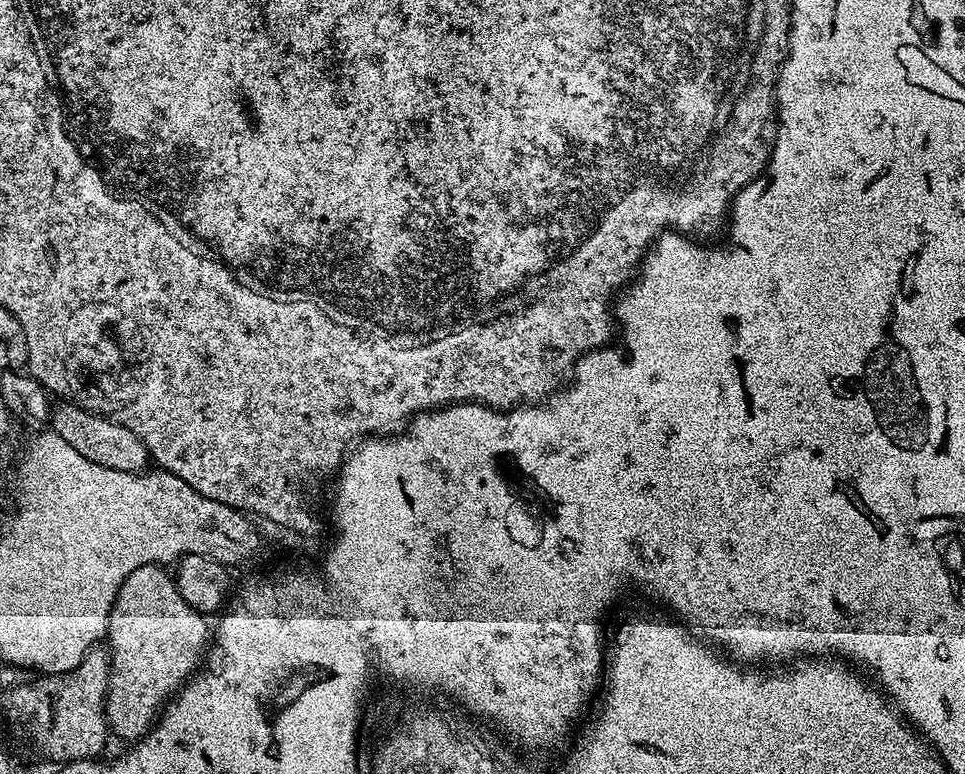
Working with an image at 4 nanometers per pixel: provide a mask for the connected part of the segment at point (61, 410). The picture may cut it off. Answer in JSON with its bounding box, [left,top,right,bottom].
[51,402,149,472]

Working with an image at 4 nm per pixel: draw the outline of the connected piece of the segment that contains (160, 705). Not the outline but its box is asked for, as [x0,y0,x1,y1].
[105,562,210,742]

